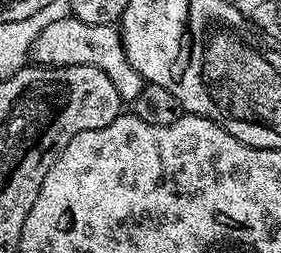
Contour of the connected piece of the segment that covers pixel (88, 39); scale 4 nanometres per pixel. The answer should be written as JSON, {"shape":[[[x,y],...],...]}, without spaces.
{"shape":[[[72,17],[63,21],[55,21],[54,24],[47,25],[47,29],[43,29],[43,33],[39,33],[31,55],[41,65],[50,67],[91,65],[95,69],[107,73],[107,77],[111,77],[115,89],[119,91],[119,97],[122,101],[132,101],[135,97],[139,97],[139,93],[146,84],[145,80],[131,65],[131,61],[127,61],[121,32],[111,23],[91,25]]]}

